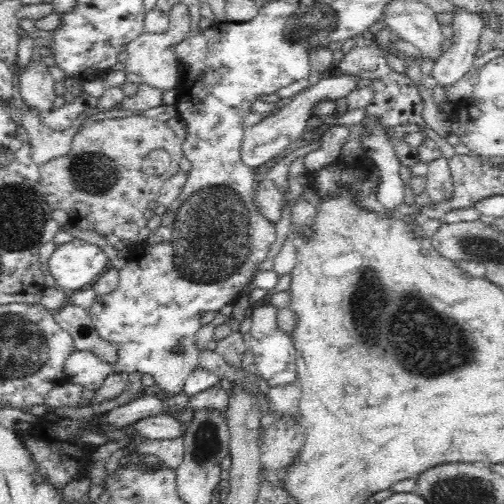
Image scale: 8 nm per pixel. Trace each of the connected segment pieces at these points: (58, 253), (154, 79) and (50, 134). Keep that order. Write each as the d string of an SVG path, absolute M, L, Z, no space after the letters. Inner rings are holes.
M78 238L72 240L72 242L58 245L48 260L50 274L58 283L58 286L70 294L84 288L91 280L94 282L97 276L101 275L109 266L109 259L102 248L98 248L90 242L78 240Z
M182 2L173 4L170 11L170 26L166 33L158 35L144 31L127 44L125 48L127 52L125 71L139 74L142 76L144 83L150 87L155 87L162 91L177 90L179 64L176 62L174 46L188 36L190 26L190 11L188 11L186 4L182 4Z
M25 104L20 105L20 113L22 124L27 130L26 136L32 145L31 157L38 167L49 160L68 154L74 138L73 130L64 133L50 130L41 121L41 115Z

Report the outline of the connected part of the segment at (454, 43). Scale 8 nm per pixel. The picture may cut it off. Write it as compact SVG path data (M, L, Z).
M456 7L451 27L454 30L450 48L434 62L432 75L437 84L454 86L463 76L473 70L472 60L479 49L479 38L485 20L480 14Z

